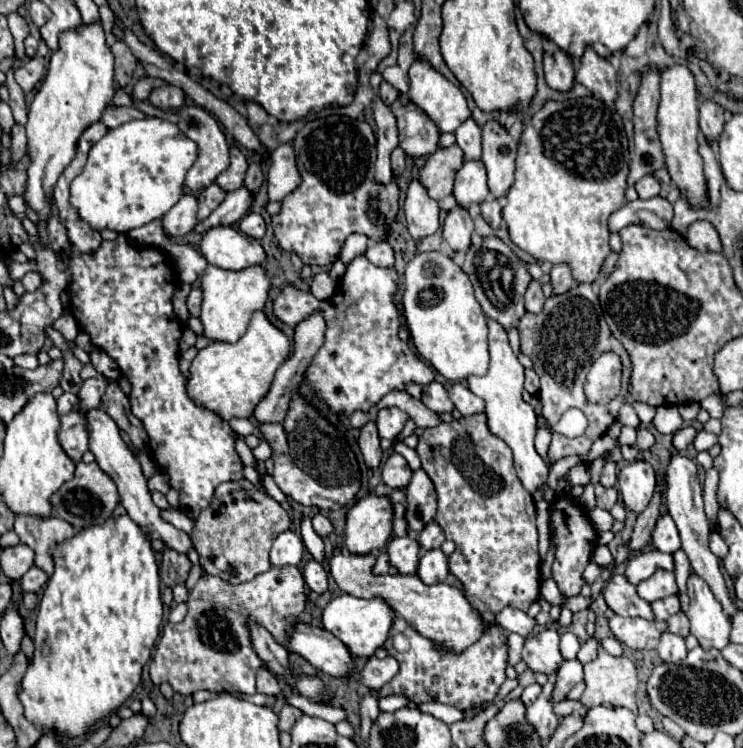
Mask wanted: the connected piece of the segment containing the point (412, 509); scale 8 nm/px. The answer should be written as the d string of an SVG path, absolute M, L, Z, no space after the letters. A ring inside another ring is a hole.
M420 468L414 472L408 488L408 528L412 532L422 532L422 528L436 516L436 490L430 476Z

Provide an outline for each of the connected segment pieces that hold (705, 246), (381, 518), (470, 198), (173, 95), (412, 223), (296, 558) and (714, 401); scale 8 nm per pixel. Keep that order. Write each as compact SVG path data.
M700 220L700 222L694 222L692 226L688 226L686 240L696 250L702 250L702 252L722 252L722 244L720 244L718 232L706 220Z
M368 494L346 516L346 548L350 552L380 552L392 536L394 508L388 496Z
M482 160L464 162L454 182L454 196L460 206L468 208L472 202L484 202L490 198L490 190L486 184L486 168Z
M168 84L168 86L152 90L148 100L150 100L150 104L154 104L160 110L170 110L170 108L180 108L184 104L184 98L186 98L186 94L182 92L182 88Z
M420 180L410 182L408 192L406 192L406 200L404 200L404 212L406 212L408 230L414 240L426 238L440 228L438 202L428 196L428 192Z
M292 530L282 532L274 544L272 544L272 552L270 552L270 562L272 566L284 566L284 564L292 564L298 566L304 554L304 542L298 534L294 534Z
M712 394L712 396L706 396L700 406L710 414L710 418L722 418L724 414L724 402L722 402L722 396L720 394Z

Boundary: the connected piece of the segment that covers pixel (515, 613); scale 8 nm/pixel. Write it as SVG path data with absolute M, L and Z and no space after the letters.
M504 608L502 612L498 612L496 614L496 624L502 626L506 632L518 632L520 636L528 636L536 628L534 618L530 618L522 610L514 610L514 608Z

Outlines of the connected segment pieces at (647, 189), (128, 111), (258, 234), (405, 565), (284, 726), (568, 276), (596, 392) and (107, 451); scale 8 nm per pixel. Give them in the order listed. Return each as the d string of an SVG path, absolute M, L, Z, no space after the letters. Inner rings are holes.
M644 176L636 182L636 192L642 200L648 200L648 198L654 198L658 196L660 192L660 182L654 178L654 176Z
M108 104L106 110L102 112L102 122L106 124L106 128L116 128L128 120L136 120L144 116L136 106L114 106L114 104Z
M248 212L242 220L240 220L240 230L252 238L262 238L266 234L266 224L264 218L260 214Z
M394 536L388 544L390 564L398 568L400 574L414 574L418 568L420 544L412 536Z
M286 704L286 706L282 708L282 712L280 712L280 724L278 724L280 732L290 732L292 726L294 726L294 722L296 722L300 716L302 716L302 712L300 712L298 708Z
M556 264L550 272L550 282L552 282L554 294L564 294L568 288L572 288L576 284L568 264Z
M604 352L602 356L598 356L584 384L588 400L596 404L606 404L614 400L620 392L620 378L622 378L620 356L614 352Z
M88 410L88 426L92 428L92 440L90 440L90 452L96 456L98 466L114 480L114 484L118 486L118 494L120 494L120 502L126 508L128 516L132 516L132 520L136 520L138 524L144 524L144 530L150 532L152 540L160 538L168 548L176 550L176 552L188 552L192 548L192 540L186 532L176 530L172 524L164 522L160 516L158 506L152 502L150 498L150 490L146 484L146 478L142 474L140 462L136 460L136 456L132 454L132 450L128 448L128 444L120 438L120 430L116 426L116 422L110 416L104 416L104 412L96 410Z

